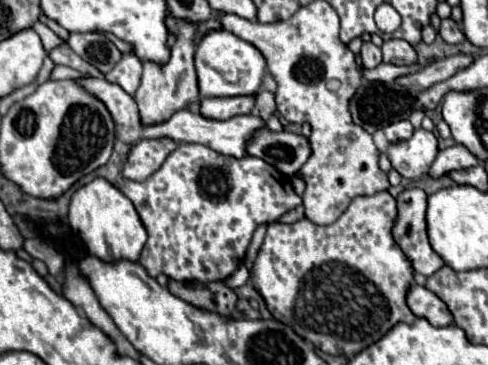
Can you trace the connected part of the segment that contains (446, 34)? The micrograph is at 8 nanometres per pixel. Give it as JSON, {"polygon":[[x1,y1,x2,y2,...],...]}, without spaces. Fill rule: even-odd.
{"polygon":[[444,18,444,20,440,22,438,32,440,32,440,36,444,38,444,42,448,42,448,44,458,44,458,42,464,40,464,32,460,30,460,26,458,26,452,18]]}

